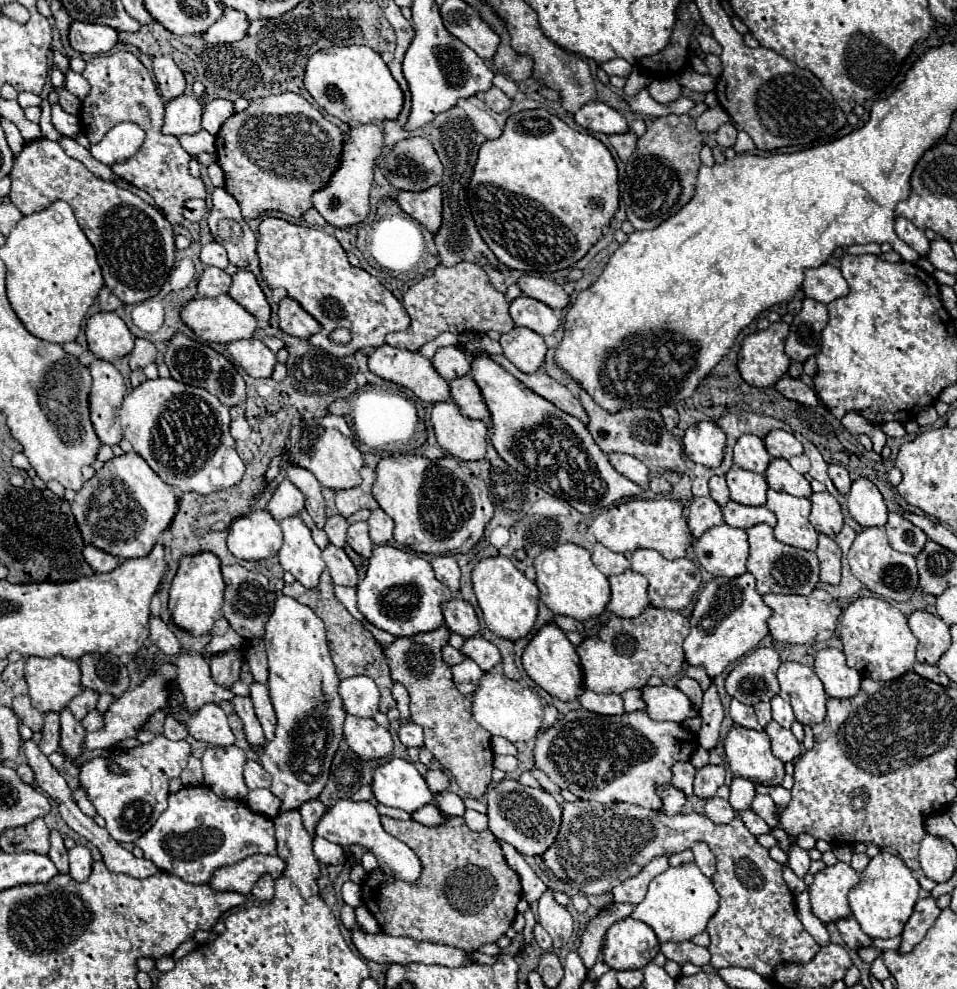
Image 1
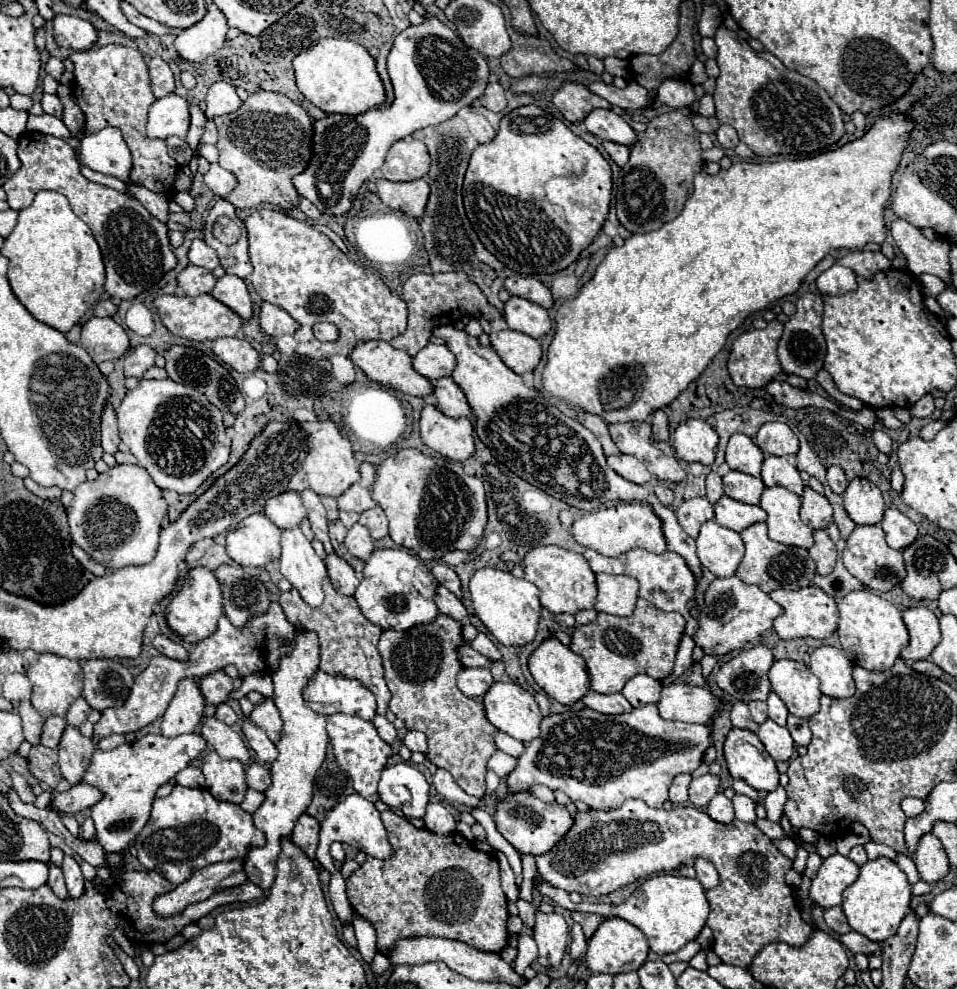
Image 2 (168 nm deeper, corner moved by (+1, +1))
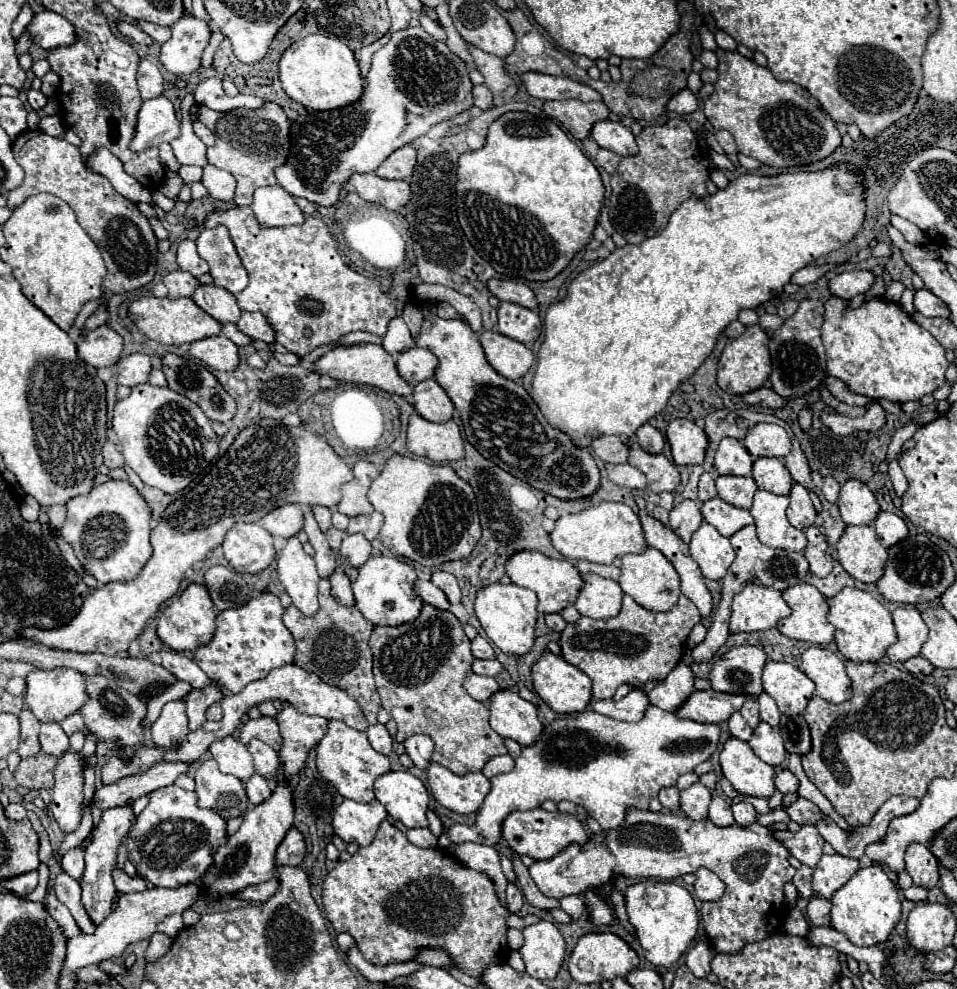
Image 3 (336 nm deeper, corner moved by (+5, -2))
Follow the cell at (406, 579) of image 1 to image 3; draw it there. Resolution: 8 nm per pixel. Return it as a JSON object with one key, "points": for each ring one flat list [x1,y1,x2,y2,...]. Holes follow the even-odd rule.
{"points":[[370,556,364,566,360,566,358,578,352,582,352,592,358,610,374,626,400,626,418,618,422,610,422,598,414,592,414,582,418,574,412,564,406,564,390,556]]}

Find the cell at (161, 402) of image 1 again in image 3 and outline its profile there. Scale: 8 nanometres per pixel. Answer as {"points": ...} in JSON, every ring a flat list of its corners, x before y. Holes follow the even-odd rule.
{"points":[[150,382,134,386,130,396,116,402,112,430,126,464,146,486,156,486,166,494,186,490,220,450,218,436,196,402,170,388,160,388]]}

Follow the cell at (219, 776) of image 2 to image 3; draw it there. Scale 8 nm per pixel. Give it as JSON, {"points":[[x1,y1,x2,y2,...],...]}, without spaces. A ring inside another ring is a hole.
{"points":[[212,758,204,760,196,770,196,794,202,808,212,808,226,820,244,814,250,806,242,780,222,774]]}

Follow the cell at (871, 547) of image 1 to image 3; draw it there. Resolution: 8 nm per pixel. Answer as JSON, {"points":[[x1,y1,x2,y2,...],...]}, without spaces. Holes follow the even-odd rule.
{"points":[[848,526,836,550,842,568,852,578,872,584,884,576,888,552,872,526]]}

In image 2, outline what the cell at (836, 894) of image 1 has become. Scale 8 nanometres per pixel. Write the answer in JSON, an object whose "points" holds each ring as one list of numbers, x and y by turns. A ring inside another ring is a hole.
{"points":[[834,853,828,859,824,859,816,877,812,879,812,887,810,887,812,903,820,905,822,909,840,905,842,891,856,881,858,871,860,867,852,859,840,853]]}

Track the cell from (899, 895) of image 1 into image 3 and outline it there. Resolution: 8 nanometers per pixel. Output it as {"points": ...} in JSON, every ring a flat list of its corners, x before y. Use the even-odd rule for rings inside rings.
{"points":[[878,864,860,868,840,890,834,892,830,902,832,928,846,934,848,940,858,946,876,946,886,942,902,914,902,900,898,888]]}

